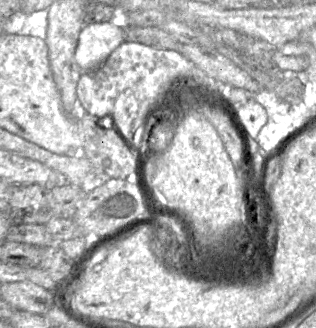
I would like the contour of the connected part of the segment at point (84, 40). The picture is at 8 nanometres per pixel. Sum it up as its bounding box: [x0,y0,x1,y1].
[75,22,125,72]

